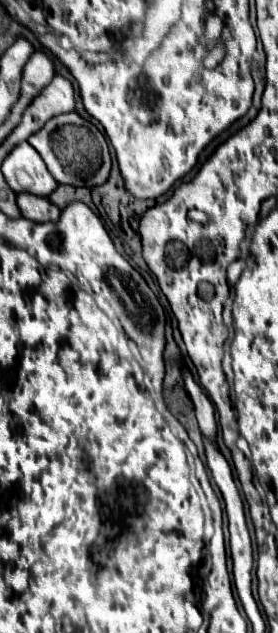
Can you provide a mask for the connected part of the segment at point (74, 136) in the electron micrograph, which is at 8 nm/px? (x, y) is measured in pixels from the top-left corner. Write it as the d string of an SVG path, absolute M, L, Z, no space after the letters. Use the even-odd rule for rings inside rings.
M75 111L49 119L37 133L27 139L27 143L43 157L49 173L57 179L57 183L93 189L103 185L109 177L111 155L105 135Z

